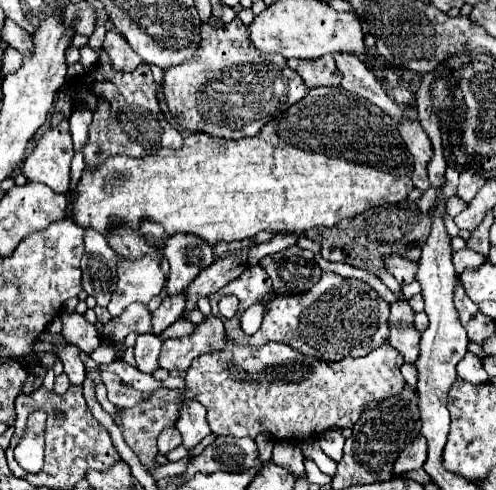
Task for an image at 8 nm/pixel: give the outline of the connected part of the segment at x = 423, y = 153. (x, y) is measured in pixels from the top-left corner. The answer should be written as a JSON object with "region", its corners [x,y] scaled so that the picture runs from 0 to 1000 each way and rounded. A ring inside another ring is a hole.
{"region":[[[810,245],[806,249],[806,273],[810,273],[827,314],[835,318],[831,371],[835,371],[839,384],[863,388],[867,384],[863,331],[871,322],[871,290],[867,290],[863,273],[851,265],[851,257],[843,249],[831,249],[831,245]]]}

